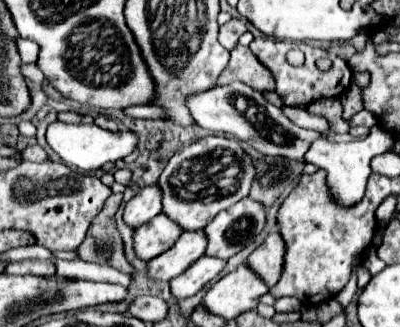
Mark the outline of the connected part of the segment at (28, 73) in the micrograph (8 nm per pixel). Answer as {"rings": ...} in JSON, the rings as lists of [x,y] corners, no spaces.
{"rings":[[[21,64],[21,72],[23,72],[23,76],[25,76],[25,78],[33,80],[35,84],[43,84],[43,80],[45,80],[45,76],[41,74],[41,70],[39,70],[37,66],[31,66],[31,64]]]}

